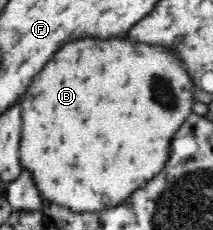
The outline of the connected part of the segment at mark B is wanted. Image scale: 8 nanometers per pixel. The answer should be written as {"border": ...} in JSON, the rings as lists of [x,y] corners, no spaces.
{"border":[[[113,38],[113,40],[77,40],[67,46],[63,46],[55,58],[33,78],[33,84],[29,86],[21,106],[21,120],[23,120],[23,132],[21,132],[21,148],[19,148],[19,163],[21,170],[31,172],[33,182],[43,203],[55,204],[67,208],[71,212],[105,212],[109,208],[115,208],[119,204],[125,204],[133,192],[145,187],[153,176],[157,176],[169,158],[170,144],[173,135],[176,134],[185,119],[192,113],[191,108],[196,100],[193,98],[193,82],[183,70],[183,64],[165,48],[159,46],[147,46],[147,44],[133,44],[127,38]]]}

